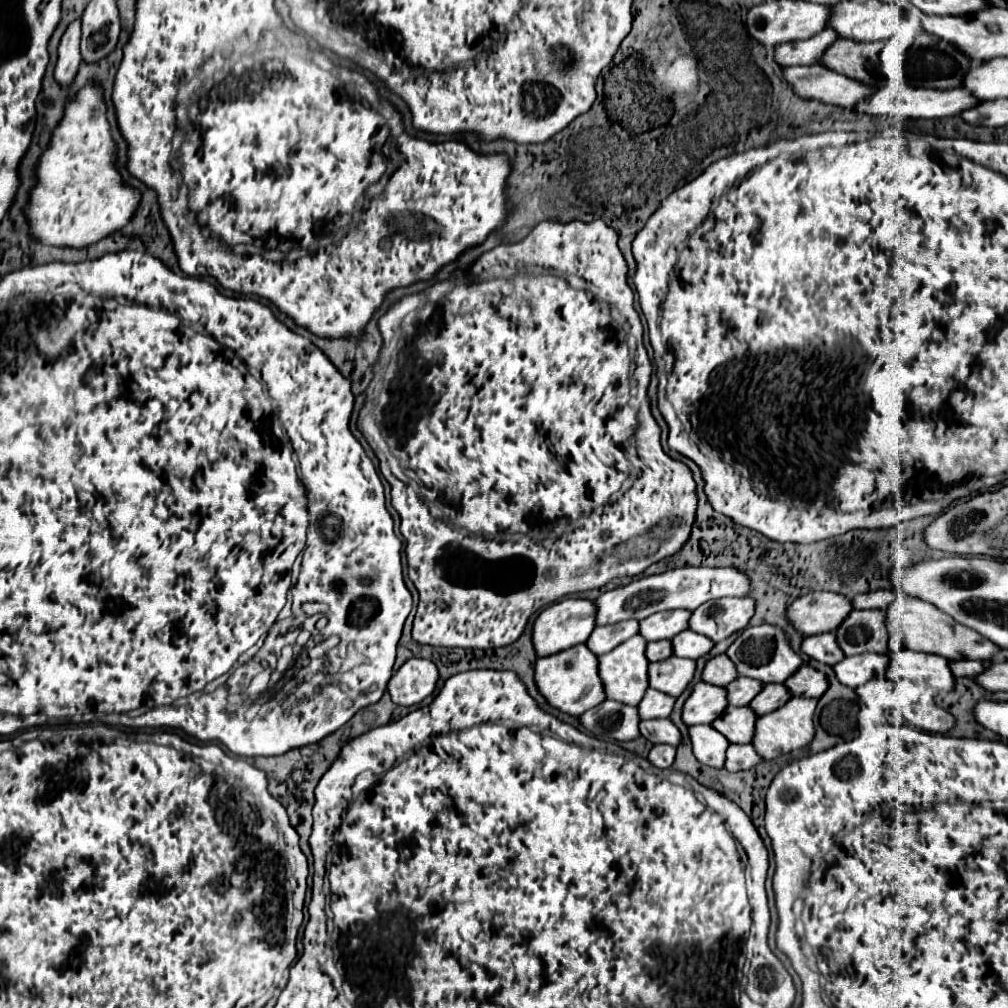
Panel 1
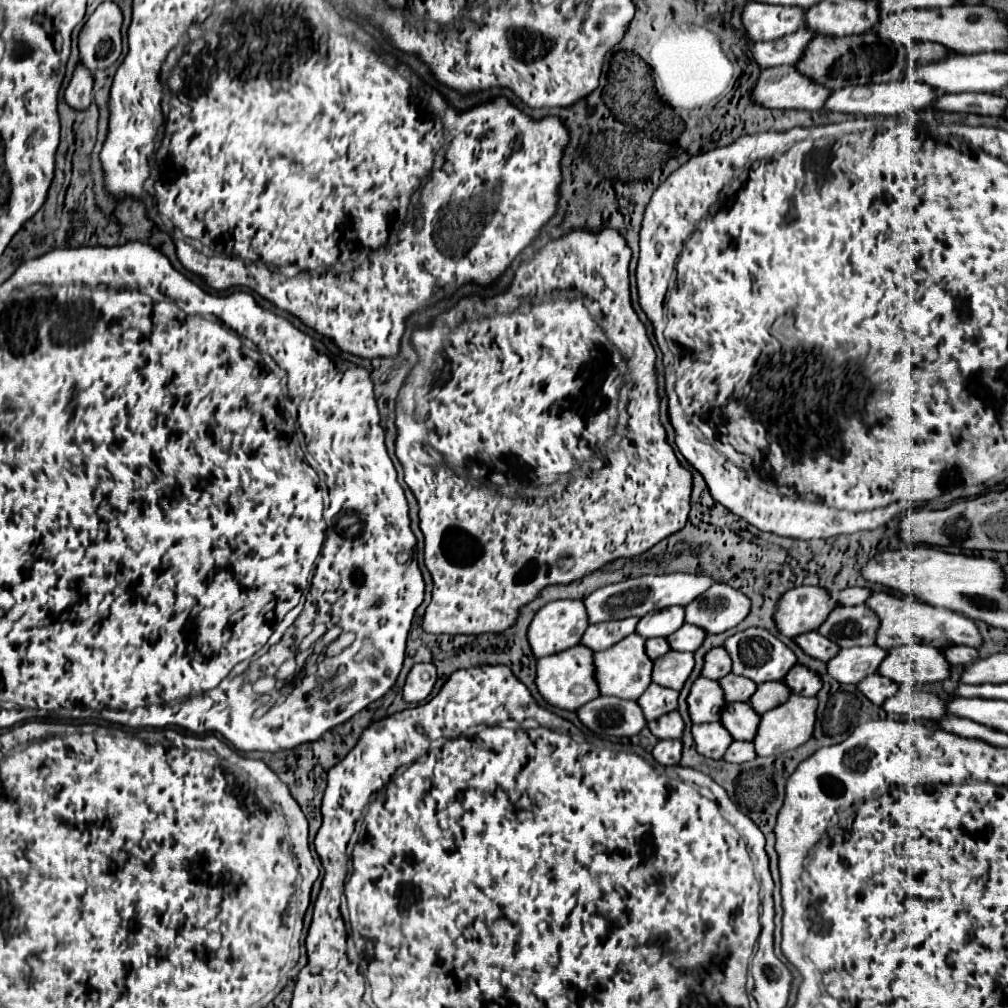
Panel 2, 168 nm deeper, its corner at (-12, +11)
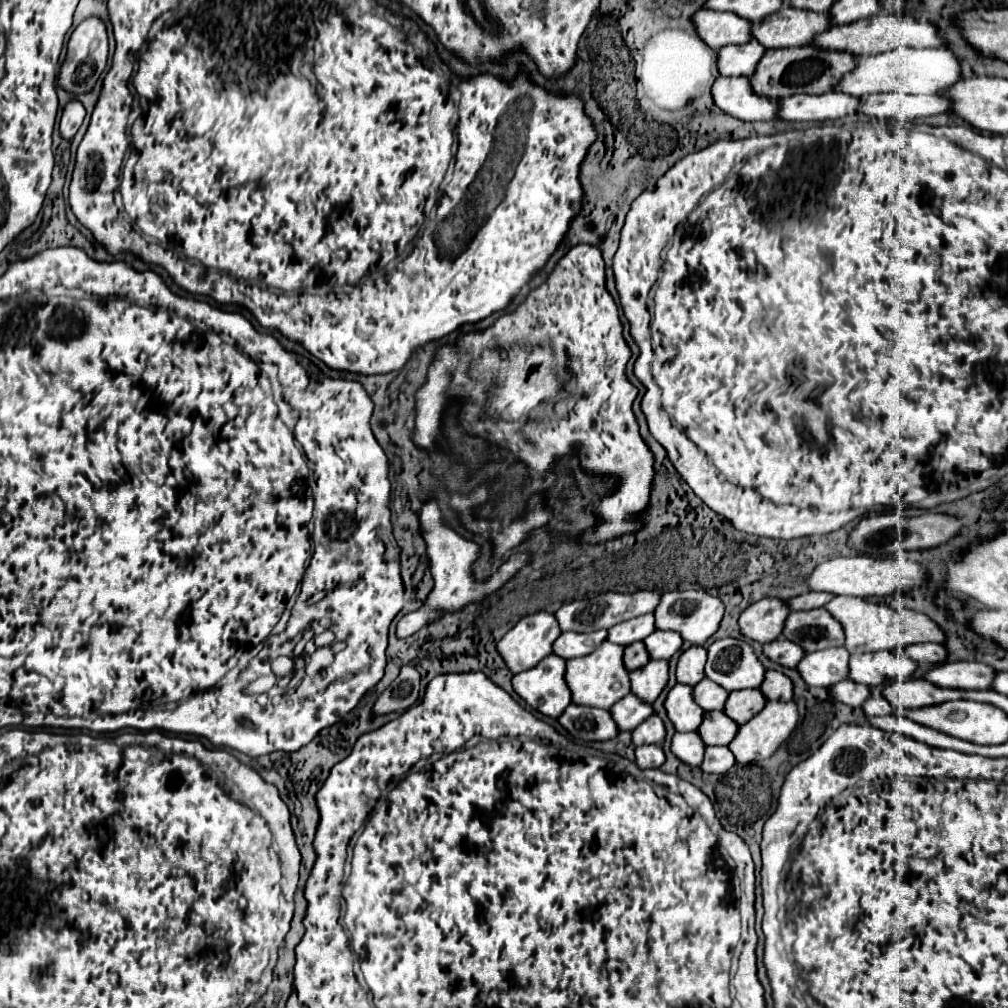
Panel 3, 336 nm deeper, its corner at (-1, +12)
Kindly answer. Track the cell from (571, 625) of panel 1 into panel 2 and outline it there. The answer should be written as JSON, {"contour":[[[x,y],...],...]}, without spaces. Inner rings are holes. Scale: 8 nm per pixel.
{"contour":[[[555,600],[545,604],[527,630],[533,656],[543,658],[577,646],[587,626],[581,600]]]}

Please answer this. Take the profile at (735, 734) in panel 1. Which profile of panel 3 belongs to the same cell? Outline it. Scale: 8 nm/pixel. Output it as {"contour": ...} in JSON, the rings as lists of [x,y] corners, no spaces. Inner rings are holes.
{"contour":[[[724,711],[704,713],[704,721],[698,733],[706,745],[728,745],[738,733],[738,723],[730,721]]]}

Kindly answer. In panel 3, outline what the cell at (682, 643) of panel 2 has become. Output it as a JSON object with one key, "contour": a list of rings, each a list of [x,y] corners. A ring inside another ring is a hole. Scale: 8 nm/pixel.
{"contour":[[[658,629],[650,637],[646,637],[644,643],[650,651],[650,659],[670,659],[682,647],[682,637],[674,631]]]}

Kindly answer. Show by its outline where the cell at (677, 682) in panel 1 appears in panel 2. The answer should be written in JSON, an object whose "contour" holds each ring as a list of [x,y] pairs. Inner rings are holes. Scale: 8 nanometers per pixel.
{"contour":[[[671,650],[653,662],[651,682],[659,684],[663,688],[681,690],[693,670],[693,664],[695,662],[693,662],[691,652],[673,652]]]}

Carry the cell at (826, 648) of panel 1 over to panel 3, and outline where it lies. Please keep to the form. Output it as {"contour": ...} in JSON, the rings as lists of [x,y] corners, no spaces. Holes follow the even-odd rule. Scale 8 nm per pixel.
{"contour":[[[776,639],[764,645],[764,655],[768,655],[770,659],[778,661],[784,667],[796,667],[806,655],[806,651],[800,645],[794,645],[794,641]]]}

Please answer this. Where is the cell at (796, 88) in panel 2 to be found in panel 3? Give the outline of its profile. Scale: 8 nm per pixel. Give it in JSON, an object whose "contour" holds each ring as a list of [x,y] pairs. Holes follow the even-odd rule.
{"contour":[[[718,77],[712,87],[712,97],[724,113],[742,121],[774,119],[774,105],[780,101],[750,93],[750,77]]]}

